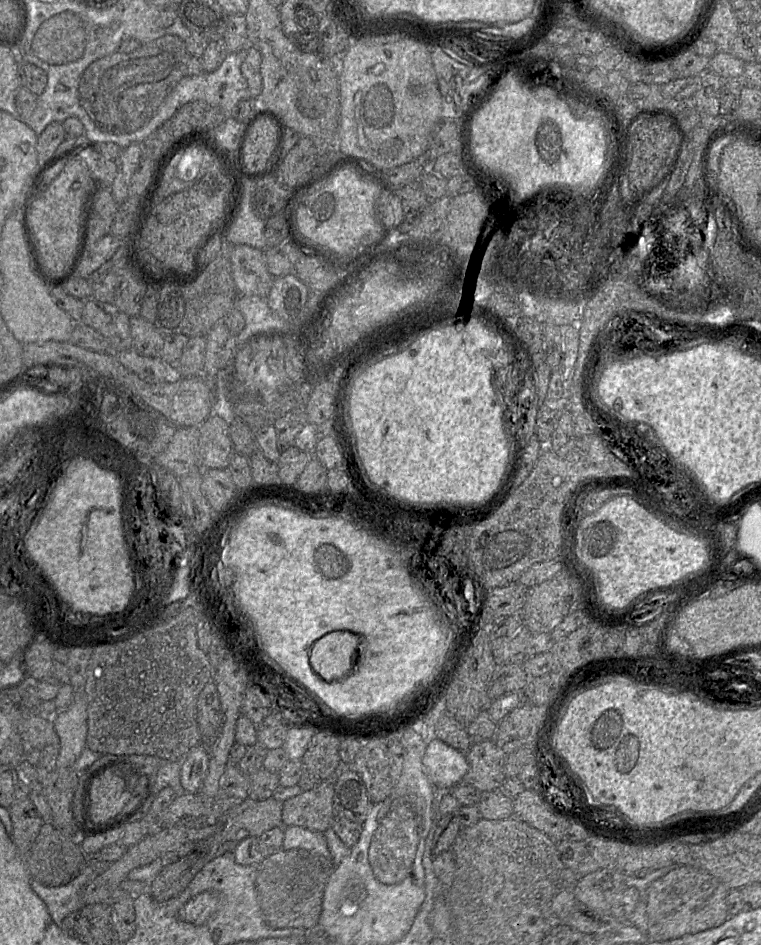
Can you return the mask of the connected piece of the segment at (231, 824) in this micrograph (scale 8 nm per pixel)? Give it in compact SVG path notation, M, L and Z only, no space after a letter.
M270 797L265 800L247 798L234 803L229 809L219 812L214 818L217 829L213 835L204 840L193 841L190 852L178 861L163 867L150 883L149 894L159 903L165 903L183 892L205 865L228 852L234 852L236 847L248 837L259 838L261 834L282 825L282 801Z

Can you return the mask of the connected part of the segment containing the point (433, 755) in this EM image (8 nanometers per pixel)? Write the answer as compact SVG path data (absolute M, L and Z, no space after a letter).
M438 738L427 743L422 764L436 789L451 789L462 782L469 769L465 752Z

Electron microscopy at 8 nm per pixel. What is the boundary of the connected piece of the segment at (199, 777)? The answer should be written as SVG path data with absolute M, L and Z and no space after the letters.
M203 745L193 747L182 760L180 782L185 793L200 791L209 767L209 755Z

